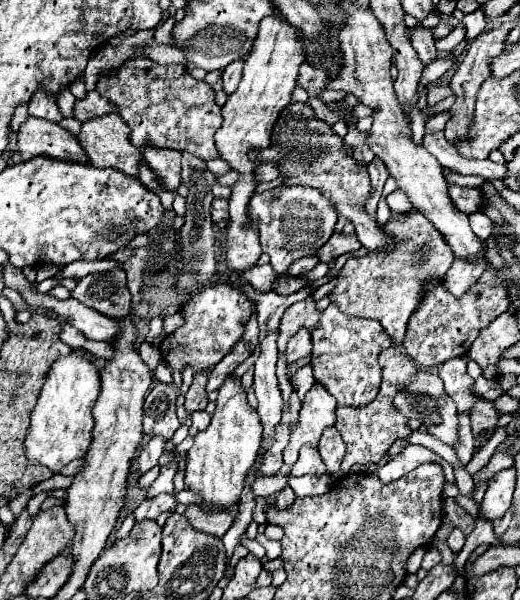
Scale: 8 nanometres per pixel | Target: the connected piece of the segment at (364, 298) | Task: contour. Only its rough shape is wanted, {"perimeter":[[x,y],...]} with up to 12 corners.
{"perimeter":[[417,210],[389,220],[399,246],[349,258],[329,300],[401,344],[425,278],[455,256]]}

